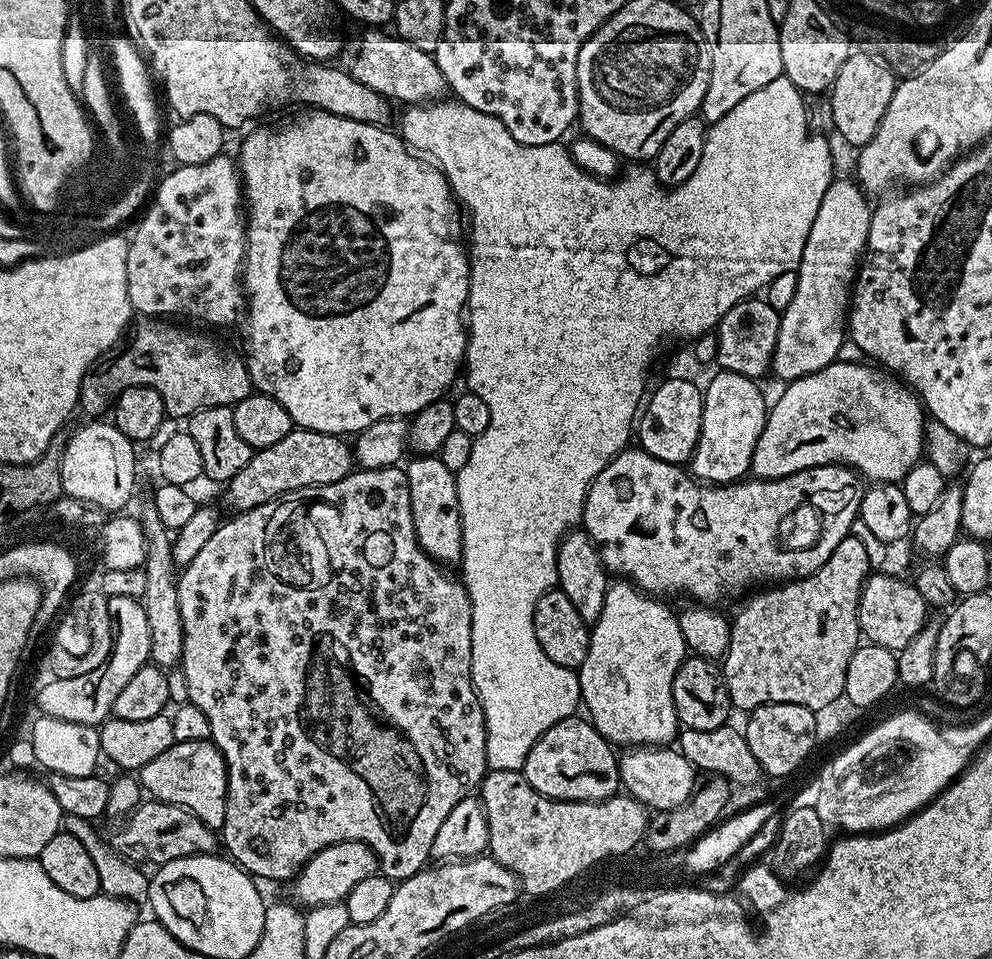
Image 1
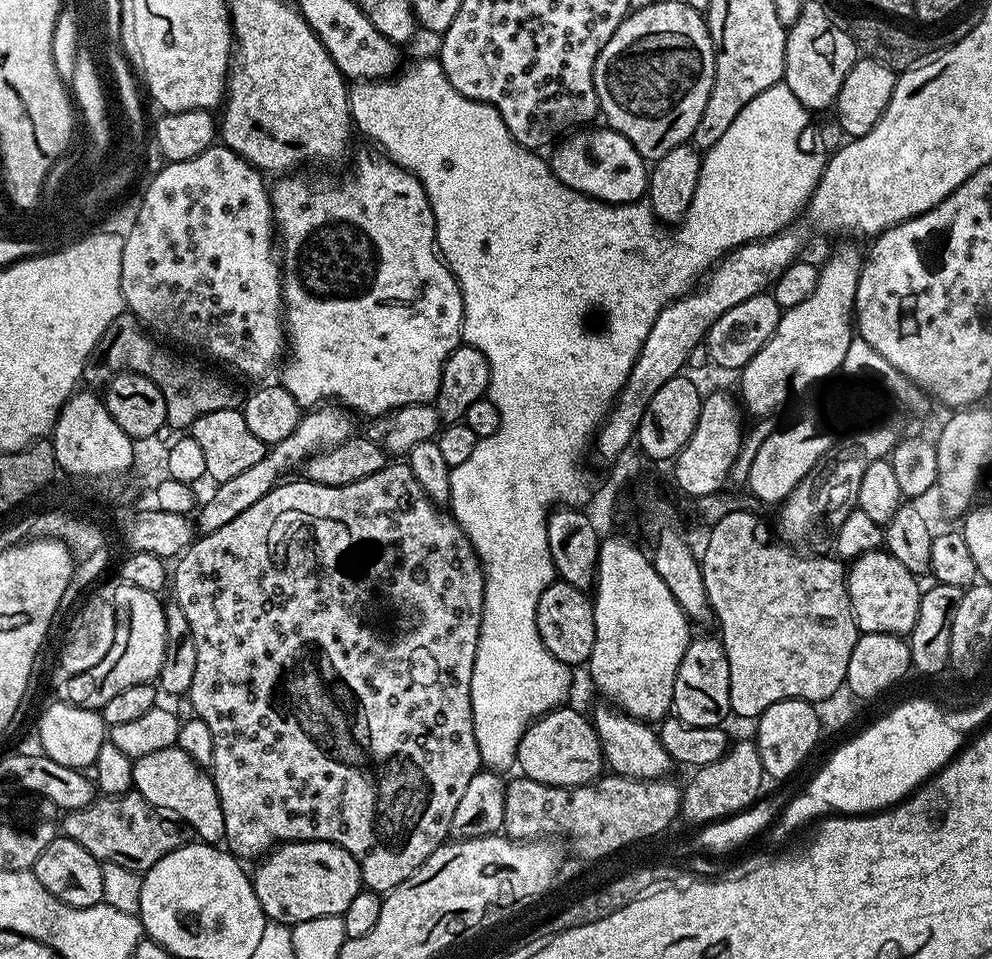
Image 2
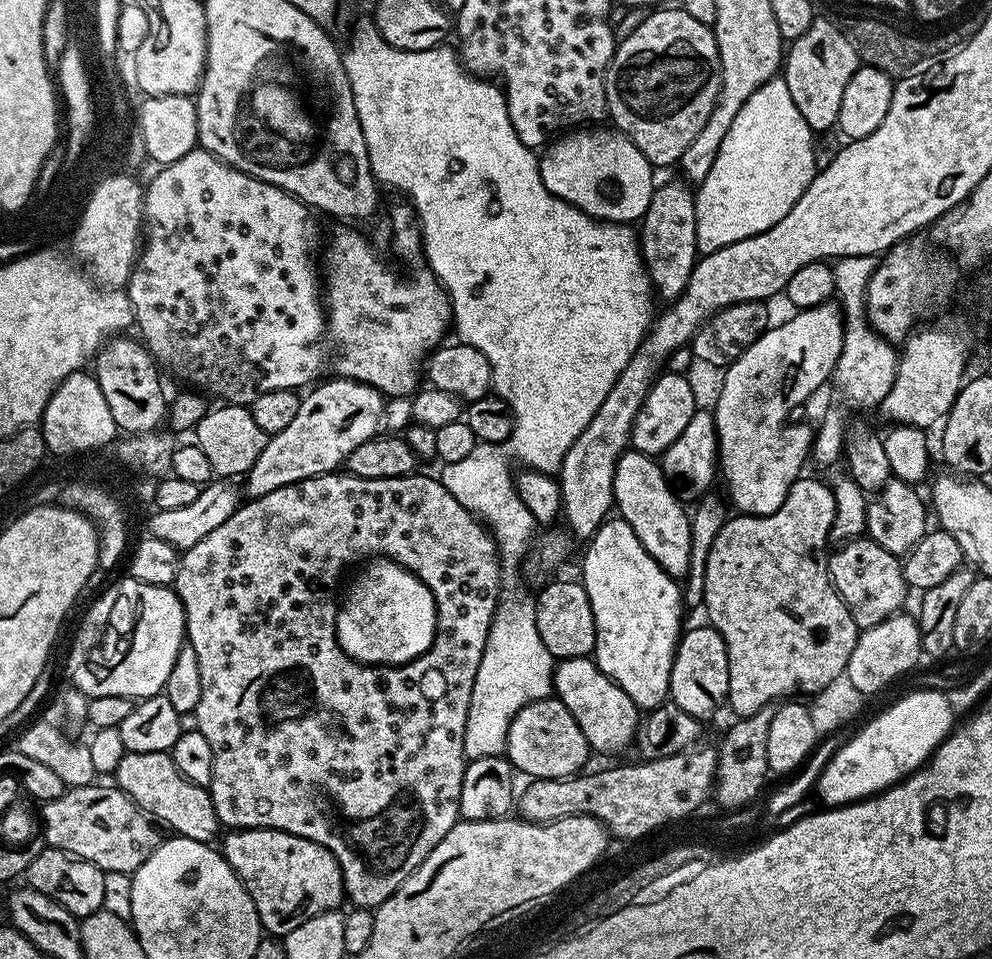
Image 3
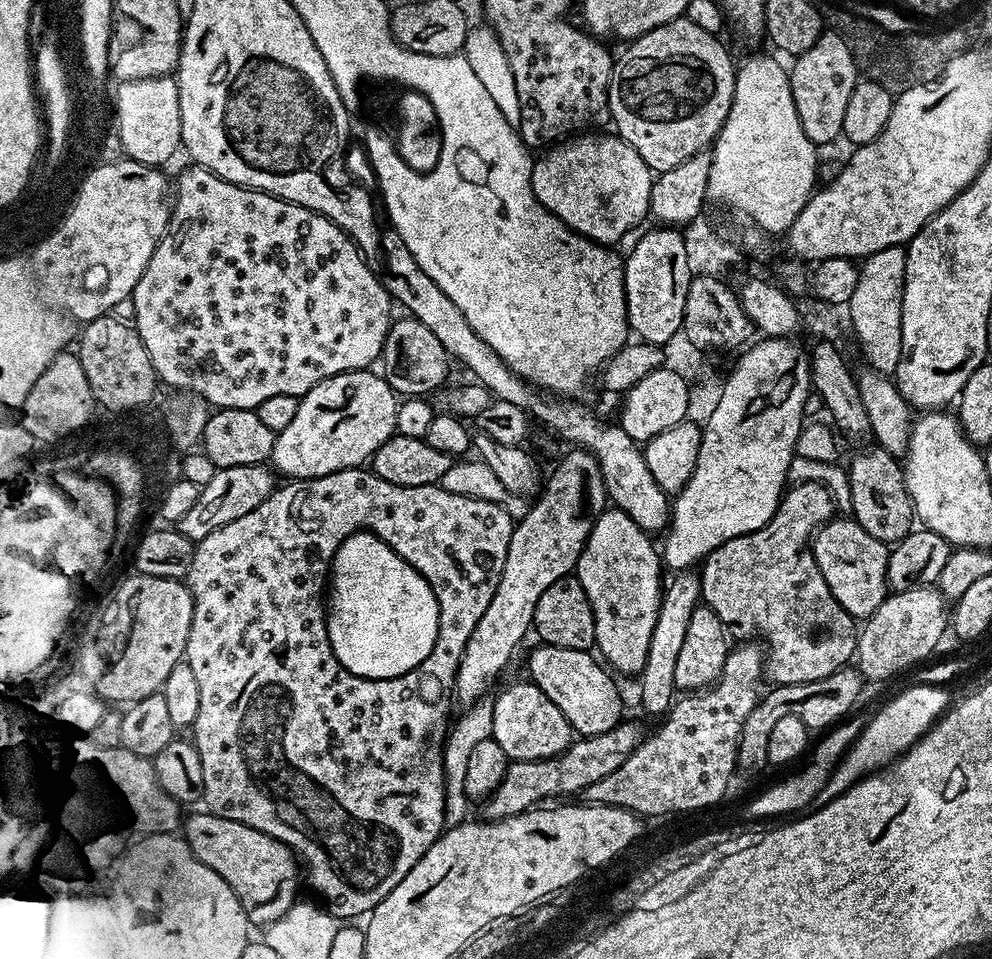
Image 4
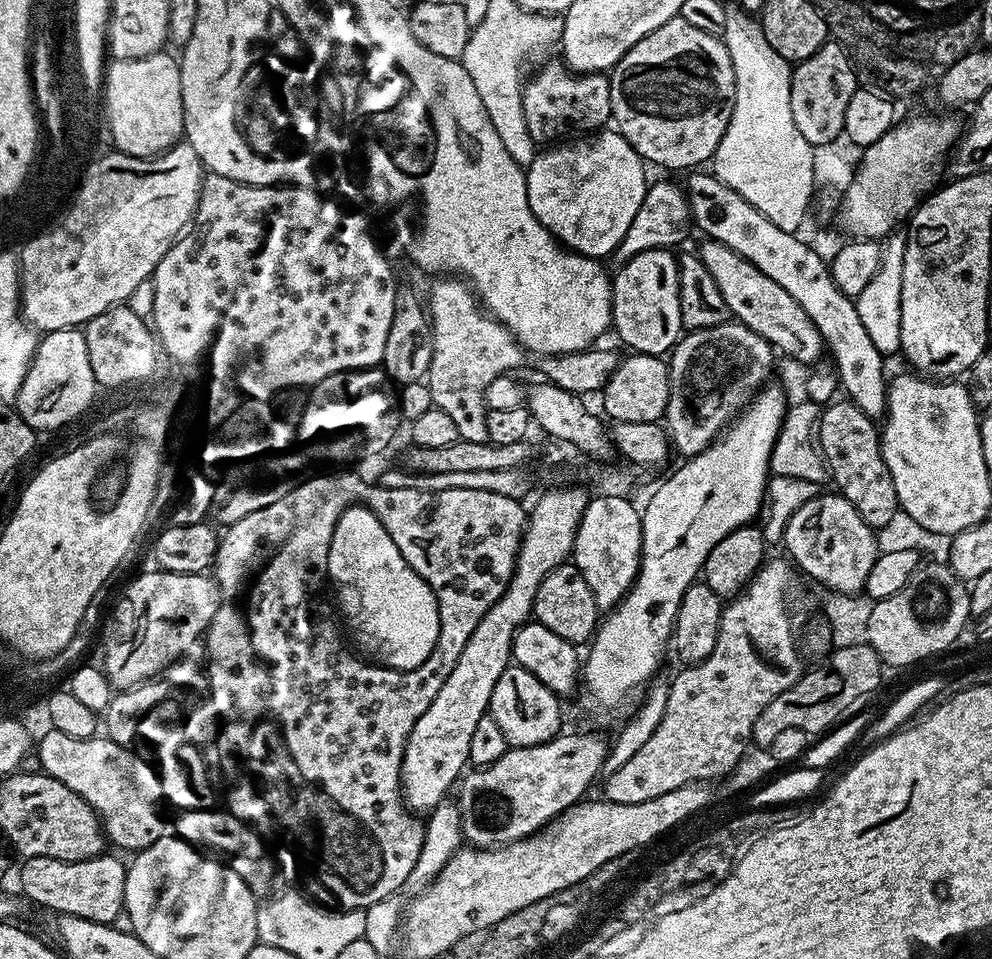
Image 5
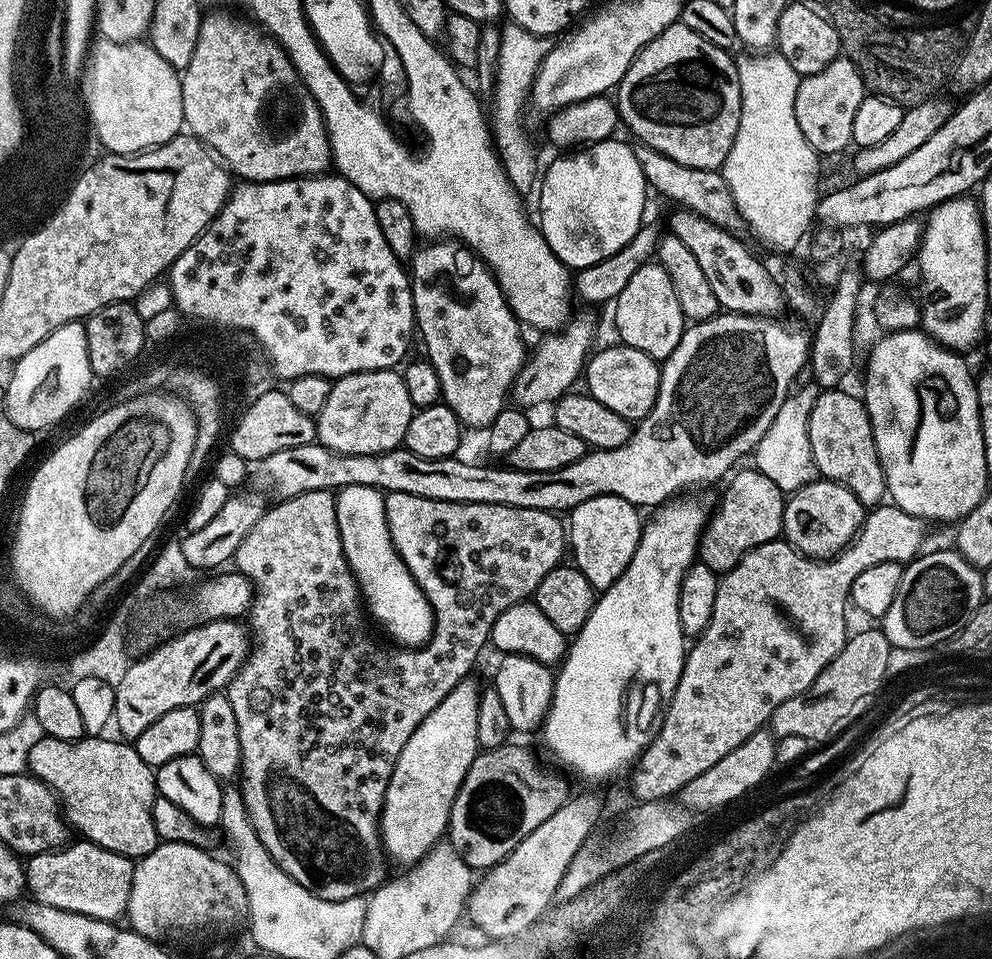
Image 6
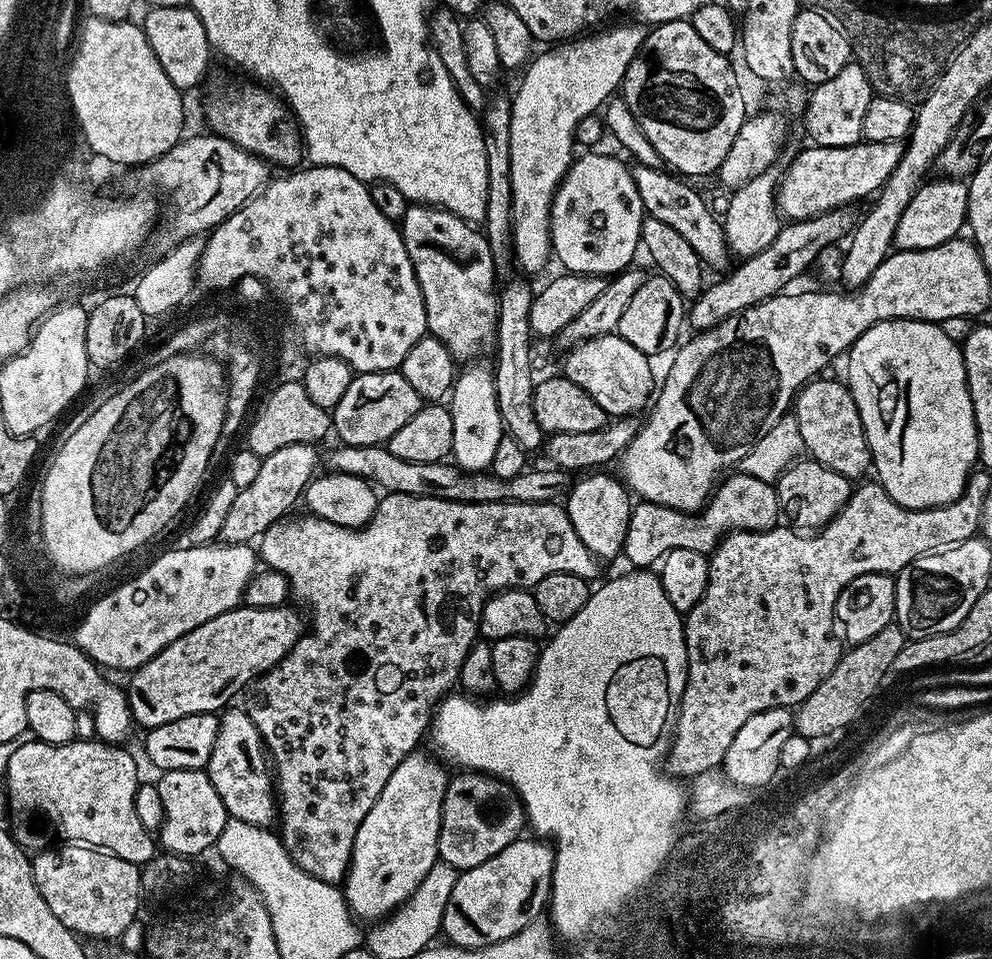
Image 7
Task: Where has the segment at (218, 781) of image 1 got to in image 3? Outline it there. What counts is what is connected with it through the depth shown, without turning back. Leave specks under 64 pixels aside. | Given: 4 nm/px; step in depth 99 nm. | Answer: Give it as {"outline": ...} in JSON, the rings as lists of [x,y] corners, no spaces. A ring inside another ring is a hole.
{"outline":[[[125,751],[122,762],[116,767],[114,784],[165,829],[173,828],[171,831],[177,836],[194,838],[194,842],[206,844],[221,835],[222,825],[214,810],[211,791],[187,780],[178,766],[174,766],[169,753]]]}

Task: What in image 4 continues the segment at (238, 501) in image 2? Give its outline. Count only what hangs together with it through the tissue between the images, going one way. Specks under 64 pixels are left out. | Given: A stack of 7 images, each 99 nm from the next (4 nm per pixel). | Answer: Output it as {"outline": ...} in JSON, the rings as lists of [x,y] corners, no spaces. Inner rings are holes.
{"outline":[[[372,370],[343,372],[326,378],[299,397],[299,402],[298,414],[294,414],[290,426],[286,426],[286,430],[277,435],[270,457],[275,471],[285,472],[292,480],[309,480],[343,468],[359,468],[365,462],[371,461],[378,446],[382,446],[382,442],[386,442],[396,432],[397,393],[392,391],[391,383],[383,375],[376,373],[375,376]]]}

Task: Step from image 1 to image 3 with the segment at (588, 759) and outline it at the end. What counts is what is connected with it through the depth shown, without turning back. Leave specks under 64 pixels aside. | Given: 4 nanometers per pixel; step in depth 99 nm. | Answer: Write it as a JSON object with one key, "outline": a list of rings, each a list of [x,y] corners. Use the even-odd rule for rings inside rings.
{"outline":[[[535,700],[514,714],[508,731],[506,759],[517,773],[525,772],[525,777],[533,780],[565,780],[568,776],[577,775],[585,767],[583,764],[588,756],[590,749],[586,734],[578,730],[574,714],[566,710],[561,700]]]}

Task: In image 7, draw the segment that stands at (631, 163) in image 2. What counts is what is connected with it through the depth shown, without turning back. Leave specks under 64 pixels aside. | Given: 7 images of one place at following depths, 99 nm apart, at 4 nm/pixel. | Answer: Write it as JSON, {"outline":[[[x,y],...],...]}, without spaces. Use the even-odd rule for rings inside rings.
{"outline":[[[588,150],[585,156],[577,155],[568,167],[568,173],[560,183],[560,189],[552,199],[552,251],[570,272],[581,272],[584,276],[611,277],[621,273],[633,262],[632,255],[641,247],[640,227],[646,219],[642,198],[638,198],[638,186],[634,182],[629,165],[603,156],[600,150]]]}

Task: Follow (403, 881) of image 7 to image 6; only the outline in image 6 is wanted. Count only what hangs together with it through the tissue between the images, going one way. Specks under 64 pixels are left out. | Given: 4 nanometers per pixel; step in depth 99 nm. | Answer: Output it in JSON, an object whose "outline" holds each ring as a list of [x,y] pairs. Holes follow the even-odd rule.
{"outline":[[[475,679],[458,682],[430,714],[410,734],[394,774],[386,786],[384,804],[380,808],[380,843],[389,861],[411,866],[442,840],[448,830],[454,798],[478,754],[478,702],[482,691]]]}

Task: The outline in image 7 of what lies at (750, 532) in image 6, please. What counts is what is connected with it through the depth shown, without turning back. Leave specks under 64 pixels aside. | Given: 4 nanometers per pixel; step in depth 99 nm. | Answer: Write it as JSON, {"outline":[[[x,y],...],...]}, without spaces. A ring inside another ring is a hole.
{"outline":[[[736,470],[719,481],[710,503],[699,514],[679,512],[661,504],[637,503],[630,514],[622,556],[632,563],[629,565],[640,570],[647,569],[658,560],[656,540],[665,540],[668,548],[698,550],[711,554],[727,533],[764,532],[768,528],[777,527],[779,520],[776,519],[781,519],[781,516],[780,497],[777,496],[775,487],[767,480]]]}

